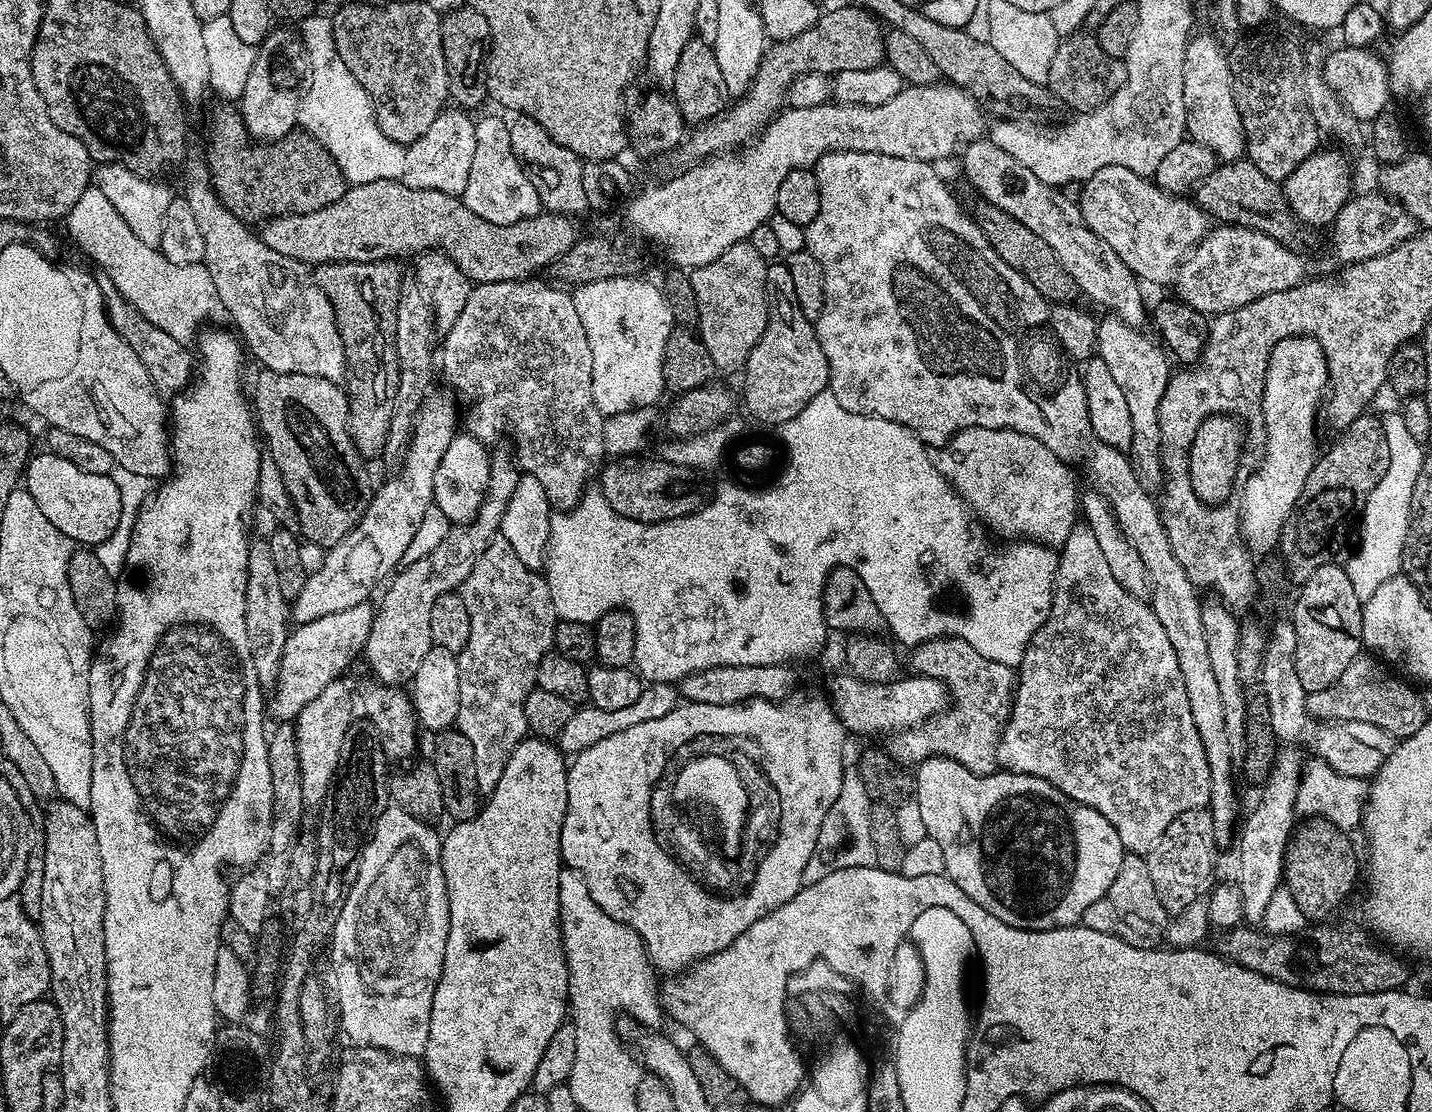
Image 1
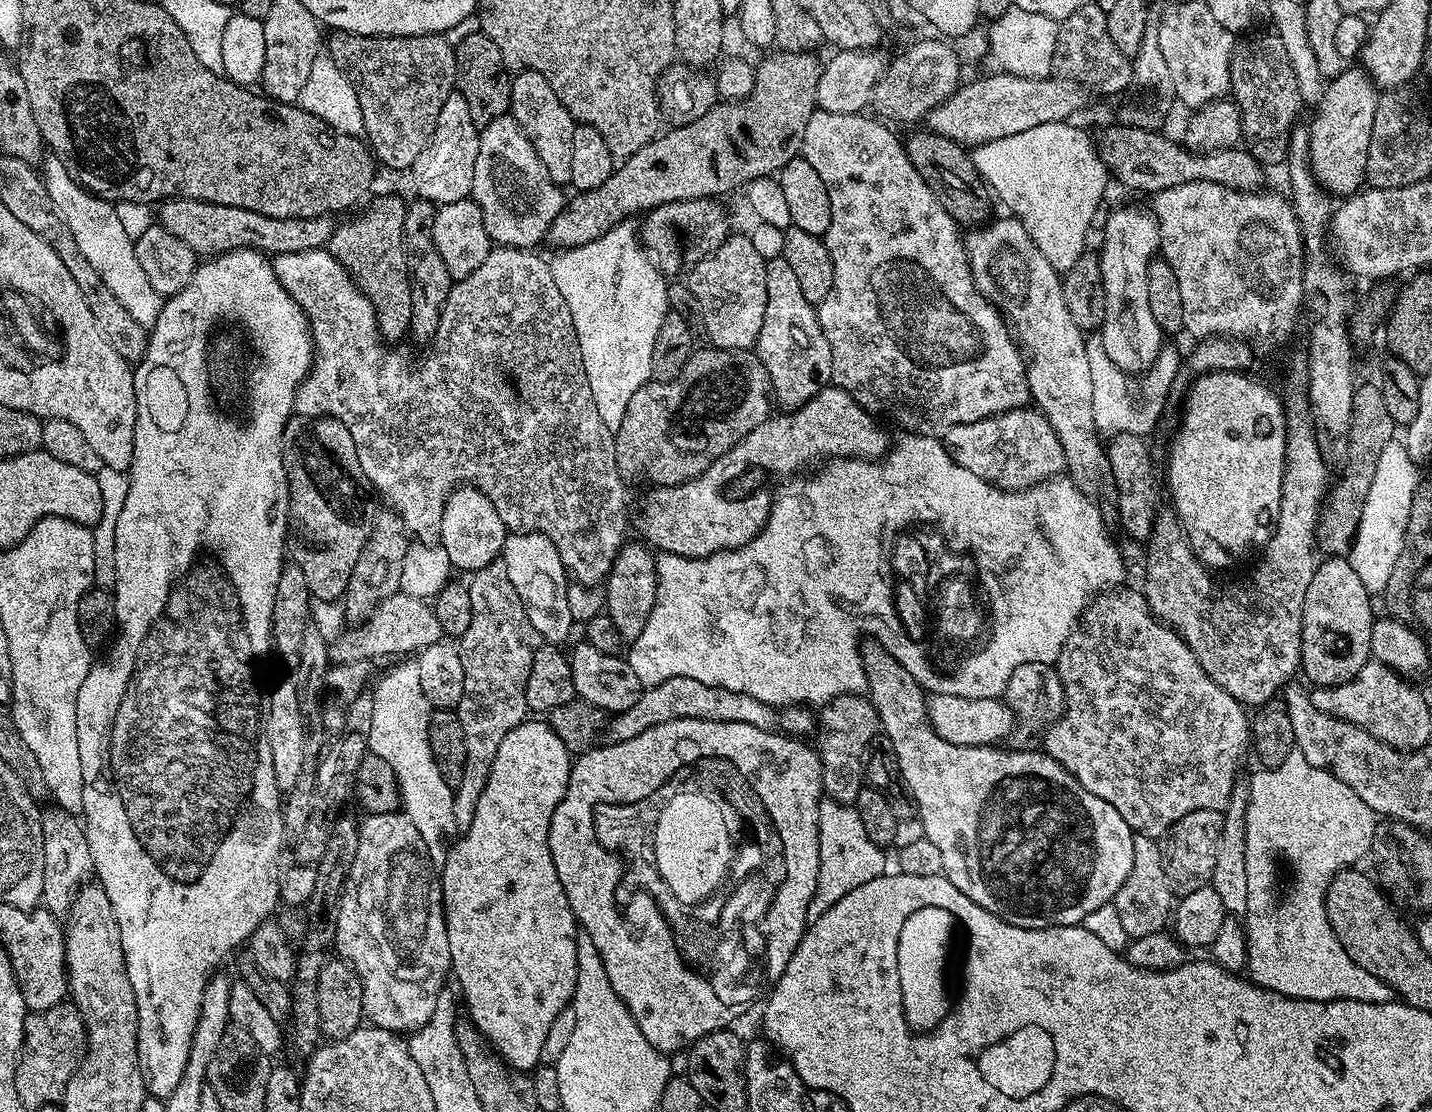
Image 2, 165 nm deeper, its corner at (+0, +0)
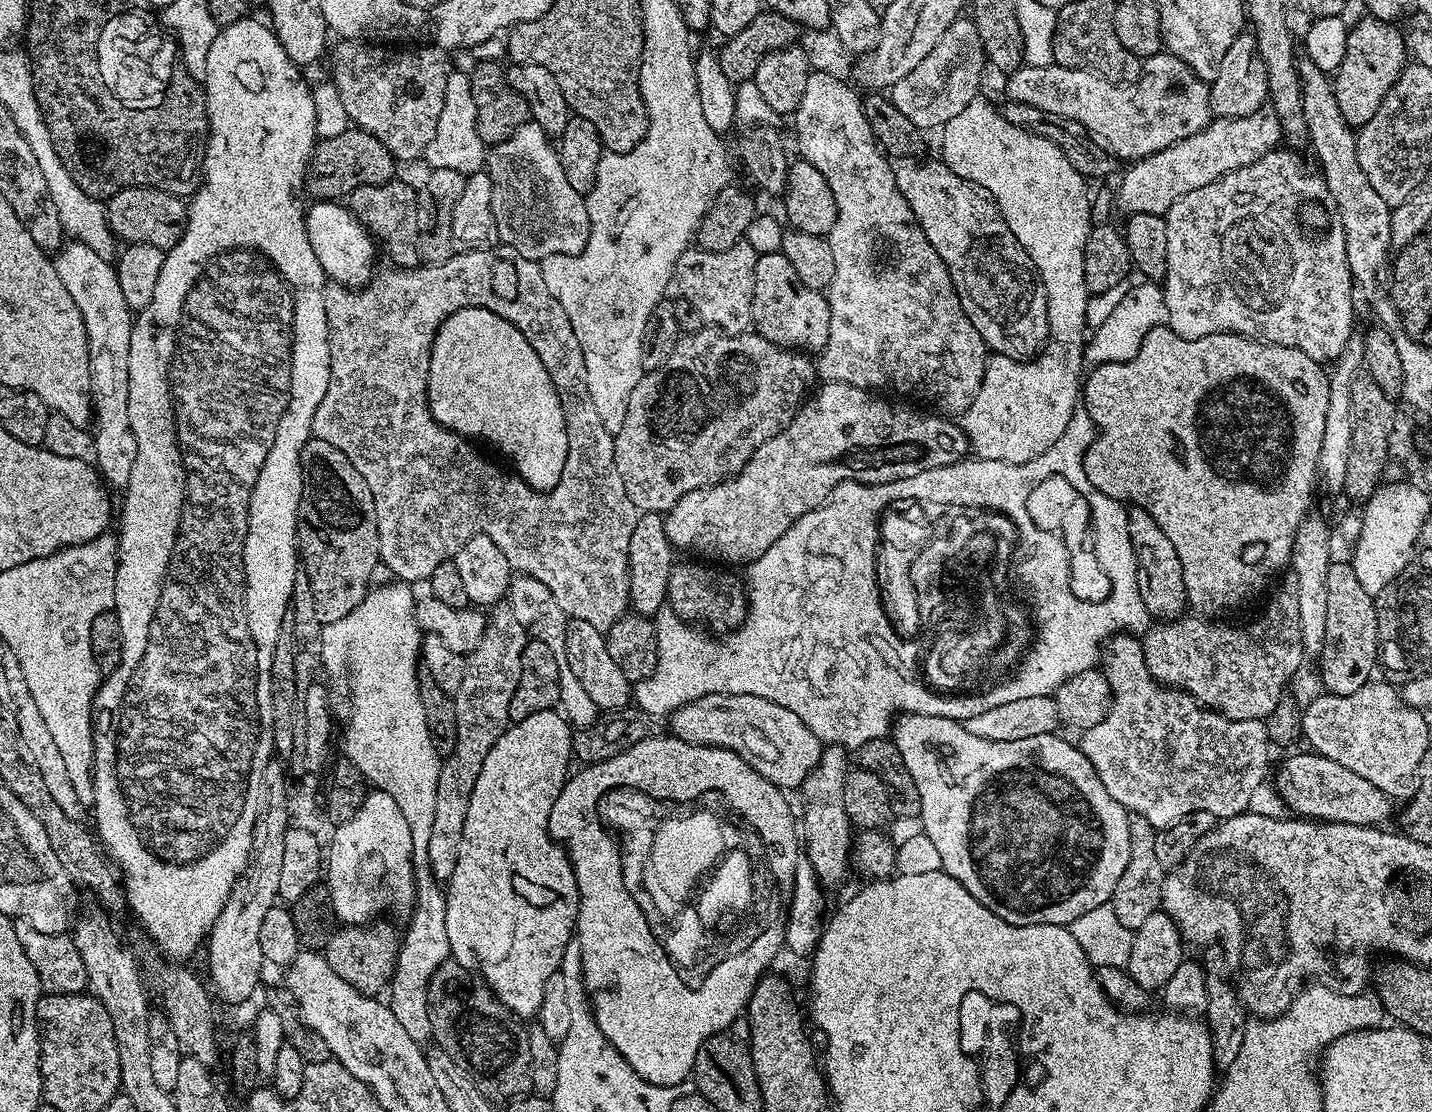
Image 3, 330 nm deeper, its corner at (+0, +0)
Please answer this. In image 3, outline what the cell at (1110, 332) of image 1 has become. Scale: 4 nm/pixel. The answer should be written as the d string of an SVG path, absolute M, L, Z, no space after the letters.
M1271 110L1246 114L1242 118L1213 119L1198 134L1129 163L1120 180L1116 200L1124 214L1164 216L1179 204L1181 196L1190 194L1190 190L1210 186L1210 182L1258 162L1258 158L1276 151L1281 144L1280 123Z

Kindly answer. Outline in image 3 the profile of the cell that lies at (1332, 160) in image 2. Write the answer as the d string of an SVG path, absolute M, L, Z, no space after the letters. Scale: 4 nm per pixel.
M1371 14L1365 15L1365 17L1365 20L1358 21L1356 25L1353 23L1349 27L1348 37L1346 38L1346 58L1342 58L1342 66L1334 74L1338 107L1342 110L1342 118L1346 118L1346 122L1353 130L1359 130L1363 124L1370 122L1370 118L1374 118L1378 106L1382 106L1382 98L1386 98L1390 86L1394 86L1394 82L1400 77L1400 72L1406 67L1404 55L1407 57L1410 52L1405 33L1403 36L1396 29L1395 23L1378 20Z

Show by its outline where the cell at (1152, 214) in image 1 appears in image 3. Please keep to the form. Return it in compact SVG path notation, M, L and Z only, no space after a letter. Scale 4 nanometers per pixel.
M1281 146L1274 152L1266 153L1258 162L1237 172L1226 174L1210 186L1202 186L1199 190L1190 190L1190 194L1181 196L1179 204L1166 216L1166 250L1173 269L1180 268L1180 288L1163 289L1166 309L1169 310L1167 327L1174 330L1182 338L1197 340L1206 334L1219 332L1237 332L1239 336L1251 336L1253 340L1263 340L1278 346L1290 346L1294 350L1302 350L1302 354L1310 354L1312 360L1333 362L1342 354L1342 348L1354 333L1352 319L1356 312L1352 309L1352 288L1354 281L1350 262L1346 258L1346 234L1342 230L1342 218L1338 214L1338 206L1326 186L1319 171L1304 165L1301 153Z

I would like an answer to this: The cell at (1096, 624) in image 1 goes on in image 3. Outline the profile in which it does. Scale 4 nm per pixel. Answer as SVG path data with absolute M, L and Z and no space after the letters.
M1117 634L1107 641L1102 652L1102 671L1112 691L1112 705L1108 708L1106 718L1102 718L1102 722L1098 722L1098 726L1083 729L1081 736L1084 737L1078 740L1078 746L1082 750L1082 754L1086 758L1090 758L1090 766L1094 766L1098 778L1102 778L1102 786L1106 786L1106 794L1110 794L1110 798L1114 798L1114 802L1121 804L1124 811L1129 814L1142 814L1142 818L1146 818L1146 822L1150 822L1150 826L1154 826L1158 830L1174 826L1182 818L1186 818L1186 814L1194 814L1198 810L1206 810L1217 818L1227 818L1236 816L1240 812L1249 811L1250 798L1254 798L1254 790L1258 790L1258 786L1265 783L1267 776L1264 775L1268 772L1270 741L1264 720L1231 720L1220 712L1213 712L1212 709L1204 707L1189 692L1181 692L1179 688L1170 688L1159 684L1146 666L1143 643L1132 634Z

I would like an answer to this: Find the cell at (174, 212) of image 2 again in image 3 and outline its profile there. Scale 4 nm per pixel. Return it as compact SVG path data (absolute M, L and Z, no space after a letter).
M123 188L118 194L107 197L108 225L117 241L129 244L149 244L165 250L172 248L182 238L188 221L188 204L183 199L157 188Z

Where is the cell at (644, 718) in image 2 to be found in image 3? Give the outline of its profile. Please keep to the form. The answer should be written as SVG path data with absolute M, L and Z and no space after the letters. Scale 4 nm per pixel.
M706 694L671 713L671 735L682 742L711 748L729 748L758 774L785 790L799 789L819 764L822 741L786 706L754 694Z

